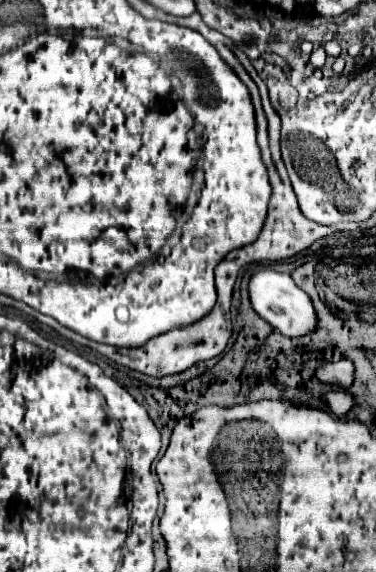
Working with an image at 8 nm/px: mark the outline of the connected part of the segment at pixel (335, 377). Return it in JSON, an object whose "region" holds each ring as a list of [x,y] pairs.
{"region":[[[338,360],[338,362],[322,362],[314,376],[322,382],[322,384],[330,384],[330,386],[342,386],[348,388],[352,384],[352,374],[354,374],[354,366],[350,360]]]}

